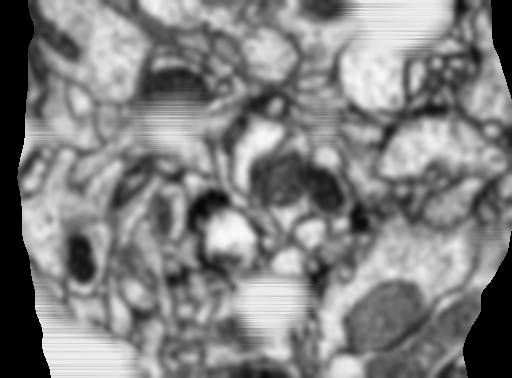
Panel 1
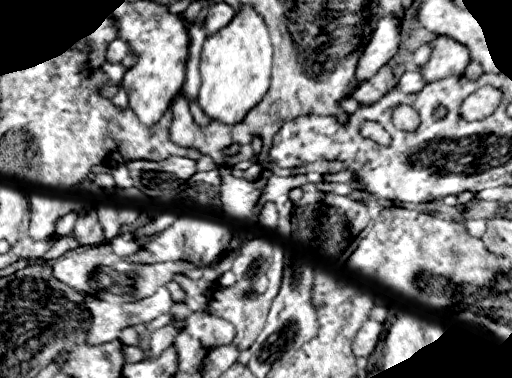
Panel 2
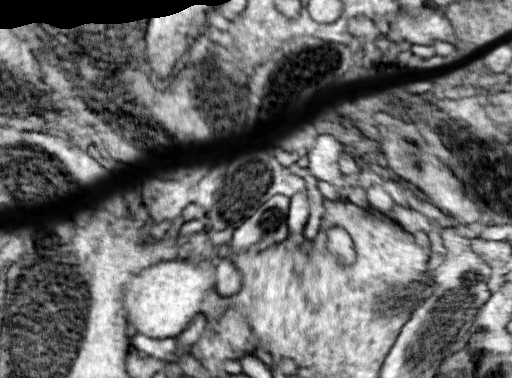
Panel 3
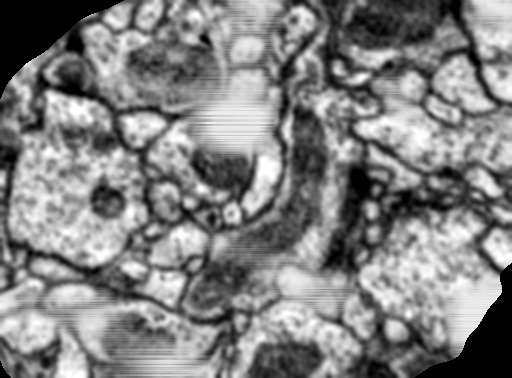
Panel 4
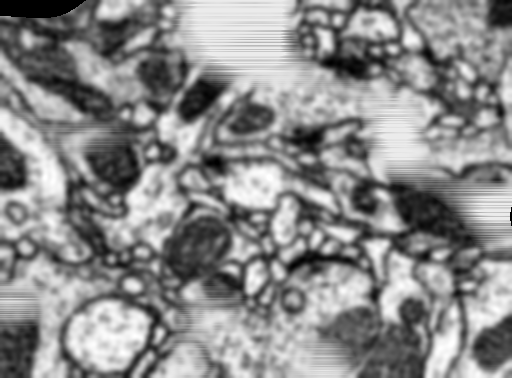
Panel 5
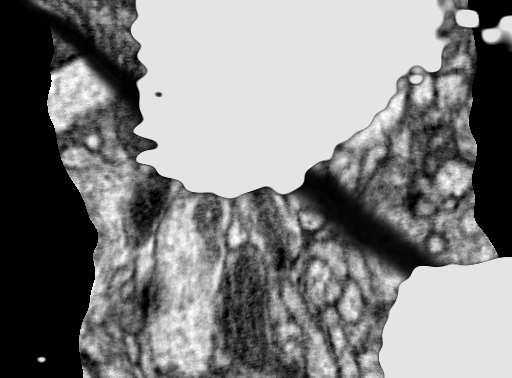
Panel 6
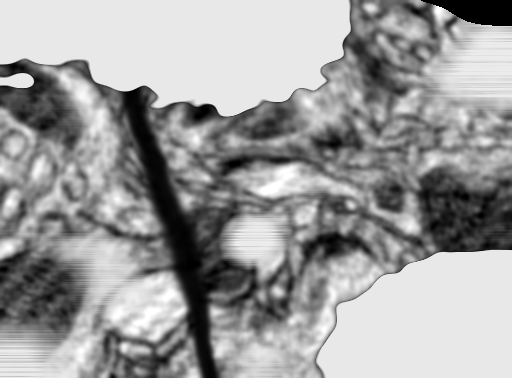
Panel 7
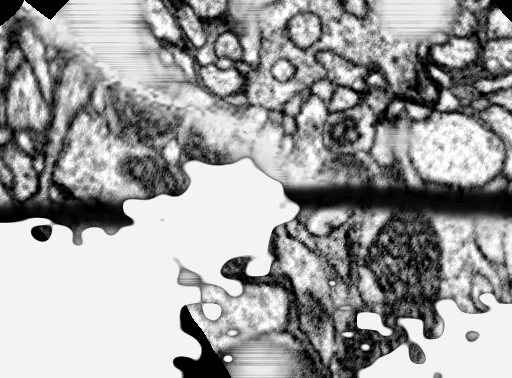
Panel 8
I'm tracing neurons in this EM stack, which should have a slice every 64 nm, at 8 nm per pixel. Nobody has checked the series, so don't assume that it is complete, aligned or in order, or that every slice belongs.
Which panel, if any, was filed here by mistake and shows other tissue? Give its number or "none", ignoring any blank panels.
4

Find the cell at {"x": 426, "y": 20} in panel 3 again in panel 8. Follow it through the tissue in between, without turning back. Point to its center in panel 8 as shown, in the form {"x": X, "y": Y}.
{"x": 28, "y": 184}

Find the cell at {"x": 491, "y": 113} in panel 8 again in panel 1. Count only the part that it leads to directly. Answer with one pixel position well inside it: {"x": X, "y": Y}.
{"x": 419, "y": 70}

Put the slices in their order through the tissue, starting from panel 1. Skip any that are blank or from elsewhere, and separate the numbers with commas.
1, 2, 7, 5, 3, 6, 8

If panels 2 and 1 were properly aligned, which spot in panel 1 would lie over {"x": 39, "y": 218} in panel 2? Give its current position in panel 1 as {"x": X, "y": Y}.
{"x": 330, "y": 346}

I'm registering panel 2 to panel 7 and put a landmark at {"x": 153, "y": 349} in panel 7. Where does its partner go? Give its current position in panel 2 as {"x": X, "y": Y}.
{"x": 202, "y": 34}

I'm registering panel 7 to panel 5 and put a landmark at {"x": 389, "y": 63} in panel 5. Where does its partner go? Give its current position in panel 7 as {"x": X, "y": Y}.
{"x": 426, "y": 72}

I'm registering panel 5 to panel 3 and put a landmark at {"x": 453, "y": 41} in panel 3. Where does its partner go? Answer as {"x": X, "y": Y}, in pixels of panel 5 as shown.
{"x": 407, "y": 45}

